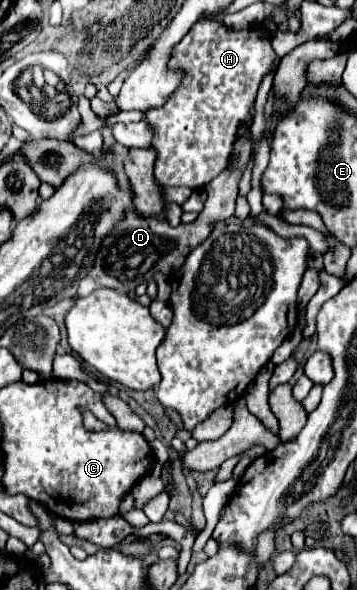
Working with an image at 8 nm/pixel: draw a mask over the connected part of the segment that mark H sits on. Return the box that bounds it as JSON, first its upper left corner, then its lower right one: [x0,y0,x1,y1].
[145,19,281,191]

